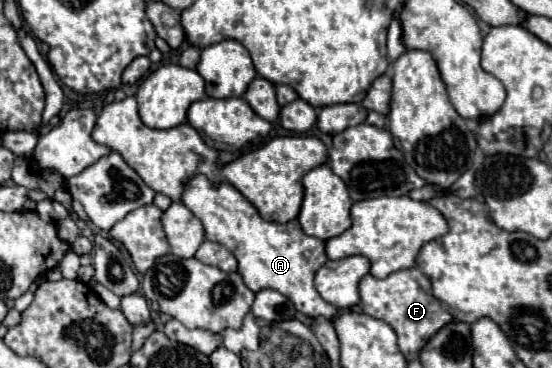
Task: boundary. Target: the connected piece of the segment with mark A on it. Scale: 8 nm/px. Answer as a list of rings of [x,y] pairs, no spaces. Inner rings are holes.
[[[195,176],[187,182],[181,202],[201,220],[207,240],[219,242],[235,254],[239,262],[239,274],[253,292],[259,292],[261,288],[277,290],[309,318],[323,316],[333,320],[339,314],[339,308],[329,306],[329,302],[325,302],[313,286],[313,274],[317,272],[317,266],[323,266],[329,260],[325,258],[325,244],[307,236],[299,222],[291,220],[287,224],[279,224],[263,220],[257,208],[235,186],[229,182],[213,186],[205,176]]]

